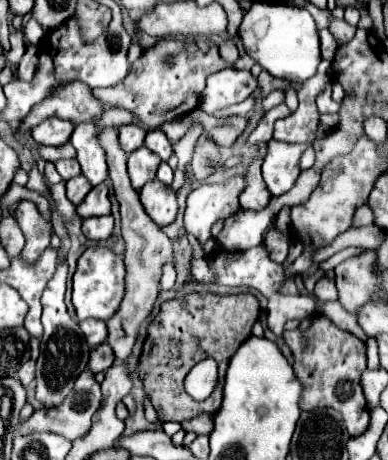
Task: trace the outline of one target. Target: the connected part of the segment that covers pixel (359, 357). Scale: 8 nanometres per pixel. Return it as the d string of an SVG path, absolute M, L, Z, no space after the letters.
M315 316L307 332L285 332L285 344L293 350L293 370L303 384L303 394L299 400L301 410L313 410L319 406L329 406L341 412L349 436L359 436L369 426L369 408L361 388L361 374L367 368L365 342L351 332L339 330L329 318Z

